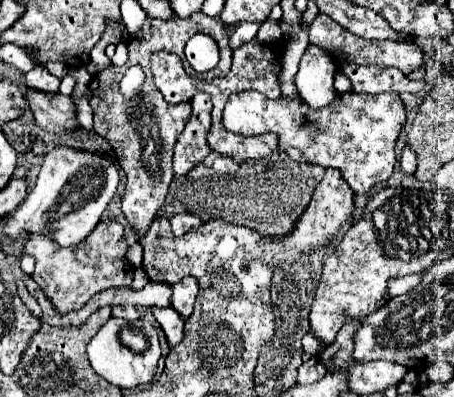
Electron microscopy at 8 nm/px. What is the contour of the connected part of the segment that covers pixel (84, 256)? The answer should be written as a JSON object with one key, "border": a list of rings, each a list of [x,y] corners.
{"border":[[[100,222],[86,240],[76,246],[62,248],[50,236],[30,232],[24,244],[24,252],[36,258],[36,270],[32,278],[52,300],[60,314],[78,310],[88,302],[88,298],[110,286],[130,286],[134,278],[134,268],[126,260],[128,244],[124,240],[124,226],[118,222]]]}

